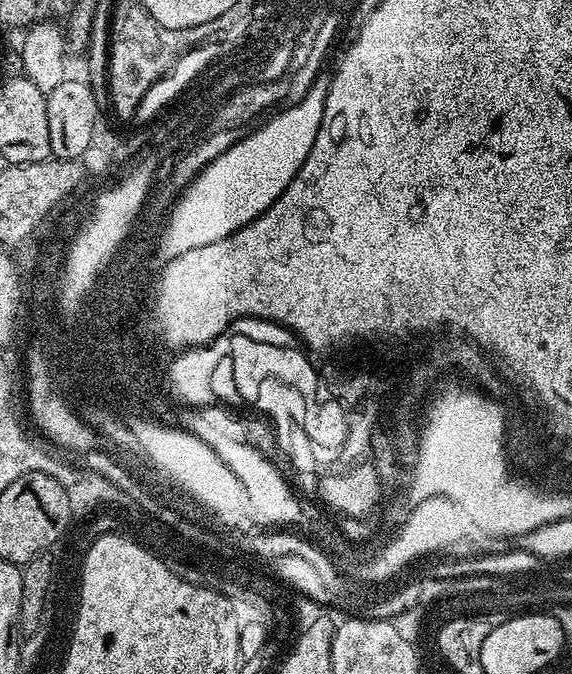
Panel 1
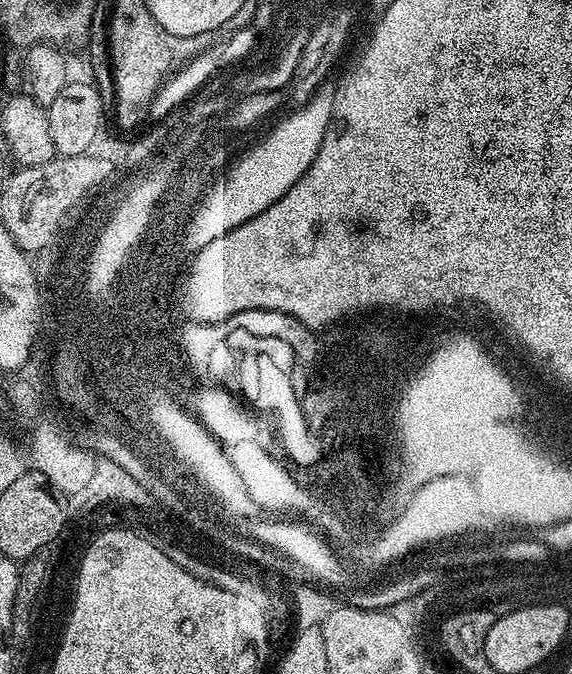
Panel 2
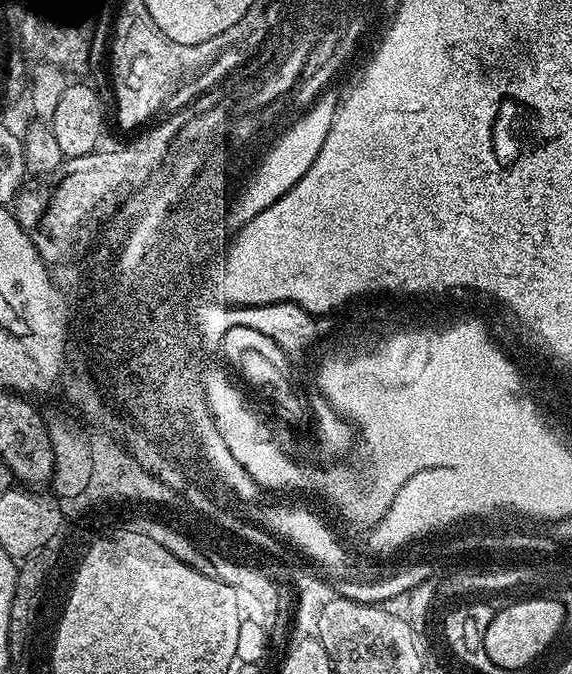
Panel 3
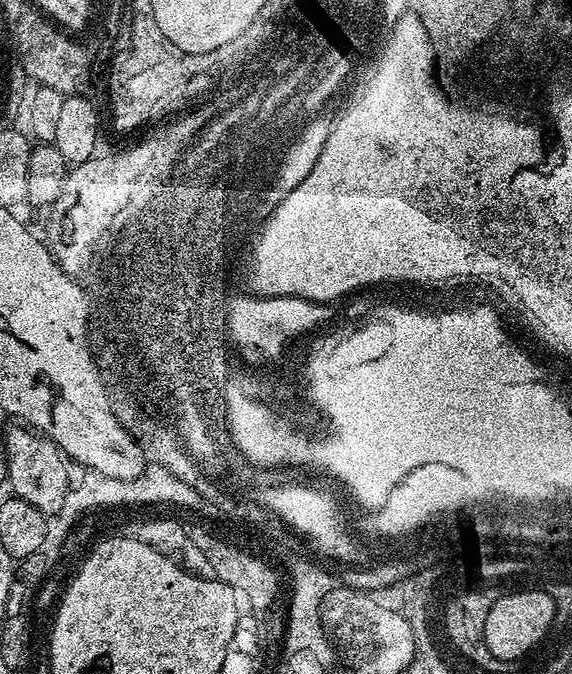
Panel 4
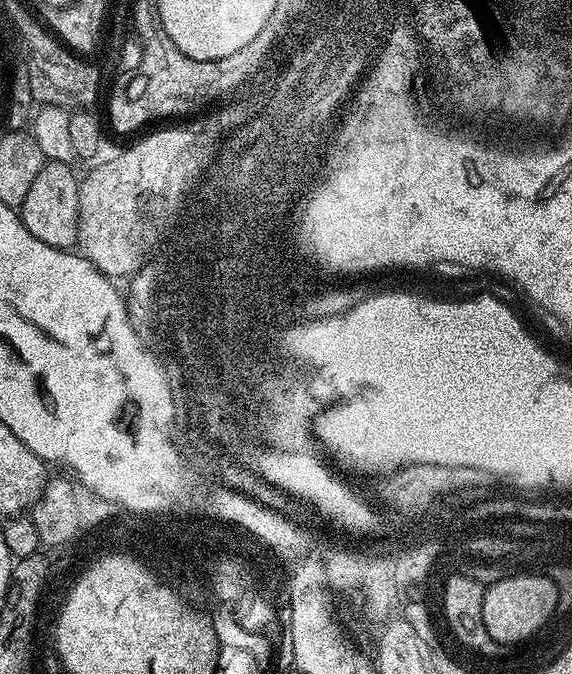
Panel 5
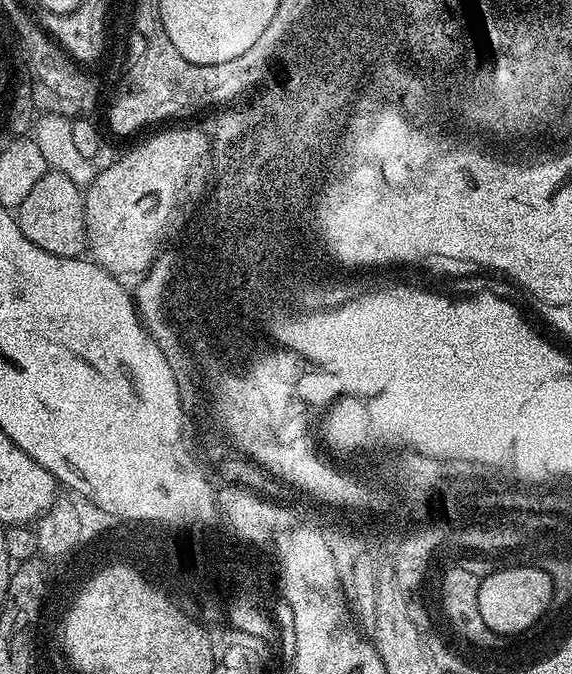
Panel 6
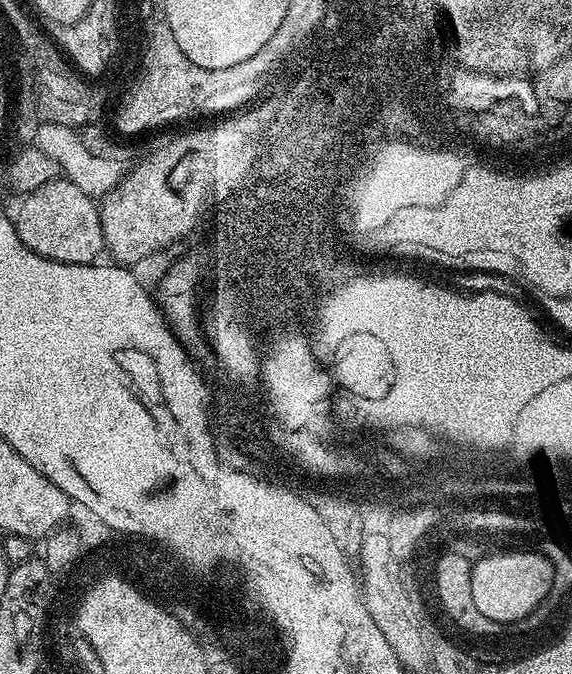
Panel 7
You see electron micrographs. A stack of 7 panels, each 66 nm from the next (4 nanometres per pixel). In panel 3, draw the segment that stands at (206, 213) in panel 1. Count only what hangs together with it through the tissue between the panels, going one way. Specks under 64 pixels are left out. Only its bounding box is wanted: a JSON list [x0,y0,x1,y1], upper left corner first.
[230,91,333,225]

